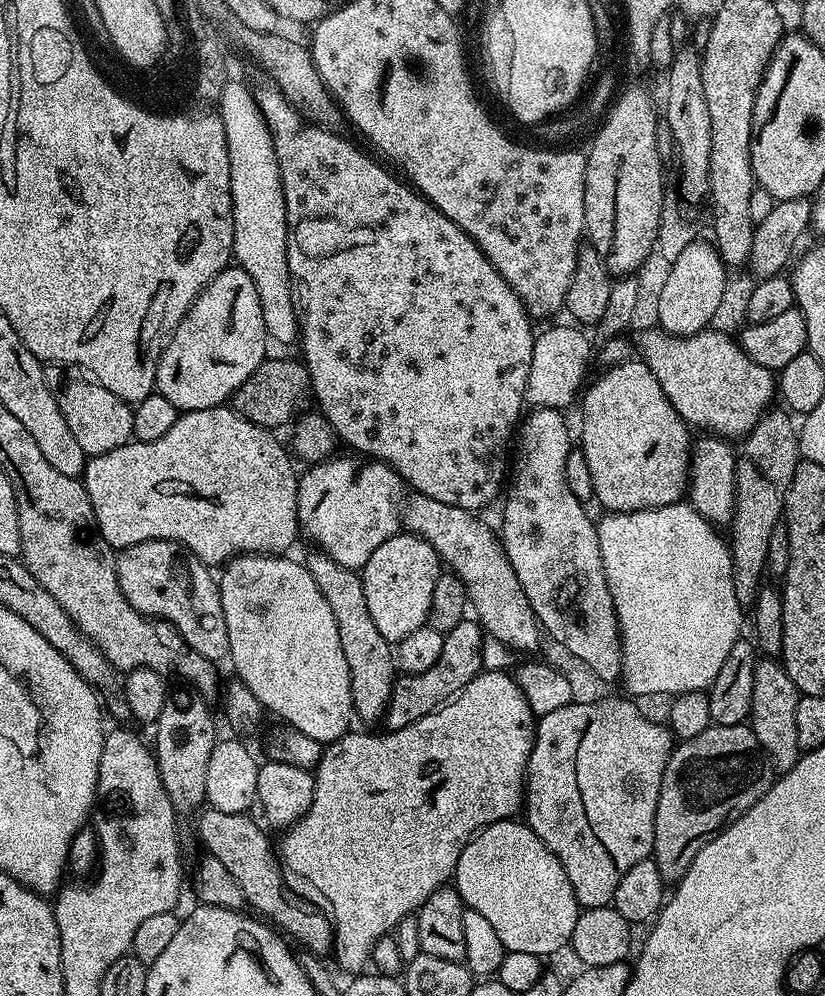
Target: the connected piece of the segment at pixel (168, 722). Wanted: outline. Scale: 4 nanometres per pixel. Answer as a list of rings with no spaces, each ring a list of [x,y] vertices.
[[[195,690],[187,691],[180,692],[177,696],[176,693],[169,695],[166,706],[162,706],[162,714],[154,725],[156,769],[160,771],[162,786],[177,813],[195,813],[205,803],[206,766],[210,766],[210,754],[218,742],[216,724],[208,709],[209,701]]]

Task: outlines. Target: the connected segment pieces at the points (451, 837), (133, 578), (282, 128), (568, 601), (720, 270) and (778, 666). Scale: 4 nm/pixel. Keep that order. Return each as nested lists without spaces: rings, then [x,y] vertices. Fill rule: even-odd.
[[[484,670],[443,708],[437,708],[436,711],[426,714],[421,720],[415,720],[413,724],[408,724],[405,728],[385,731],[383,733],[385,736],[371,736],[368,732],[350,730],[342,738],[338,738],[321,751],[324,753],[320,756],[320,765],[314,768],[316,778],[314,798],[302,819],[296,821],[285,831],[288,833],[285,834],[284,841],[280,844],[278,856],[283,867],[289,873],[292,871],[294,875],[309,880],[324,895],[324,900],[328,903],[329,908],[327,911],[330,913],[332,921],[336,960],[346,971],[352,972],[348,974],[363,973],[367,969],[364,967],[367,966],[368,959],[372,956],[372,947],[375,946],[376,939],[387,928],[388,931],[395,929],[397,924],[409,919],[420,905],[426,902],[426,898],[430,898],[430,894],[445,887],[453,879],[456,863],[462,850],[481,828],[486,828],[489,824],[496,824],[500,820],[515,817],[521,811],[524,802],[528,759],[532,753],[532,742],[536,739],[536,725],[537,721],[515,679],[507,671],[489,672]]]
[[[147,540],[146,542],[138,542],[134,546],[123,549],[116,558],[116,573],[118,574],[120,589],[126,594],[128,601],[134,606],[134,610],[144,613],[149,618],[159,618],[161,621],[167,622],[175,631],[179,632],[180,639],[188,645],[191,651],[202,654],[207,660],[216,662],[219,661],[219,656],[222,656],[222,658],[228,656],[228,631],[226,630],[226,618],[224,617],[222,602],[220,601],[220,585],[214,572],[212,576],[212,572],[213,569],[209,565],[203,564],[195,554],[185,550],[181,545],[175,544],[173,540]]]
[[[267,87],[256,88],[254,97],[268,127],[268,133],[272,135],[272,149],[280,167],[288,223],[290,286],[292,301],[300,321],[298,340],[301,345],[304,343],[302,362],[308,368],[311,395],[316,395],[316,400],[320,403],[319,415],[339,439],[341,436],[350,447],[357,448],[352,450],[365,457],[391,464],[410,488],[416,488],[414,490],[419,495],[446,502],[450,506],[465,508],[473,514],[479,513],[479,508],[486,507],[499,494],[500,487],[502,492],[506,484],[504,467],[507,464],[509,467],[510,464],[508,439],[514,436],[514,429],[526,408],[525,392],[534,341],[533,321],[515,290],[484,257],[484,252],[461,225],[446,218],[446,214],[439,212],[403,179],[395,180],[383,168],[385,165],[379,159],[371,160],[362,149],[355,148],[350,141],[343,140],[340,136],[335,136],[331,127],[313,122],[295,104],[291,104],[279,88]]]
[[[537,407],[530,412],[523,417],[518,428],[520,453],[514,456],[516,473],[513,476],[511,473],[508,501],[504,504],[504,550],[518,574],[518,582],[541,629],[547,635],[549,632],[574,659],[581,660],[598,679],[619,681],[624,667],[620,624],[616,620],[616,607],[602,566],[600,533],[594,520],[588,517],[584,509],[587,507],[571,492],[564,473],[567,454],[574,448],[574,440],[568,437],[568,424],[564,421],[563,411]]]
[[[689,242],[667,269],[668,277],[665,278],[664,285],[660,288],[660,297],[656,300],[657,321],[655,320],[667,335],[683,338],[705,331],[724,300],[726,269],[720,261],[719,251],[711,243],[708,244]]]
[[[760,658],[754,670],[754,694],[750,727],[777,769],[787,770],[796,765],[802,755],[798,746],[798,702],[801,692],[796,689],[783,663],[776,658]]]

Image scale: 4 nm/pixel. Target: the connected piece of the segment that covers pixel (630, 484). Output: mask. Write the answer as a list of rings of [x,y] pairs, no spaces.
[[[639,358],[611,365],[588,388],[584,396],[584,413],[580,416],[578,444],[586,456],[593,478],[593,497],[608,512],[637,512],[679,504],[688,490],[690,459],[689,425],[666,398],[650,366]]]

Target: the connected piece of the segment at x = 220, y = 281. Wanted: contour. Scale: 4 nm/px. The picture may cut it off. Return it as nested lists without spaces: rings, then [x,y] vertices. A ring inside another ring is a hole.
[[[238,266],[224,268],[212,281],[196,295],[195,302],[173,330],[164,346],[164,353],[156,363],[155,391],[161,396],[170,398],[174,406],[181,412],[219,408],[224,400],[231,397],[254,374],[254,370],[266,358],[264,352],[266,333],[262,322],[262,306],[258,302],[258,290],[254,290],[254,282],[250,274],[246,274]]]

